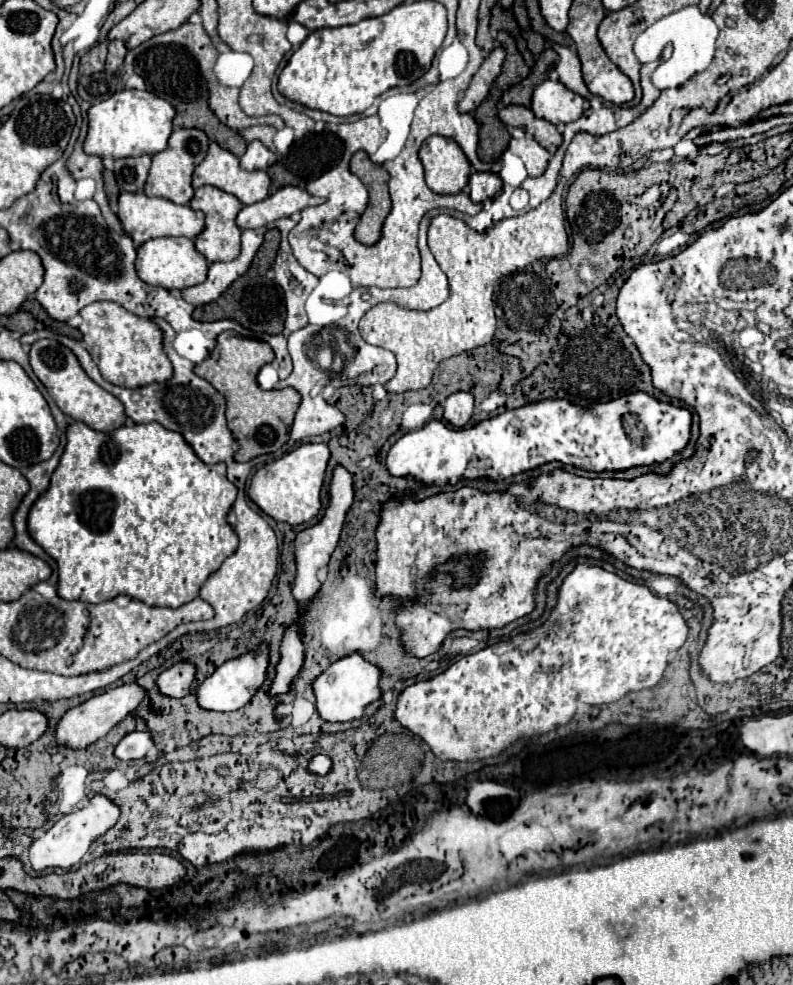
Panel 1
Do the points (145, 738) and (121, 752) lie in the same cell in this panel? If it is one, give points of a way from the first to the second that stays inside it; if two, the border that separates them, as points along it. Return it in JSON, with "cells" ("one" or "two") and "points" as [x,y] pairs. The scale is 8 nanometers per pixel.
{"cells":"one","points":[[130,740]]}

